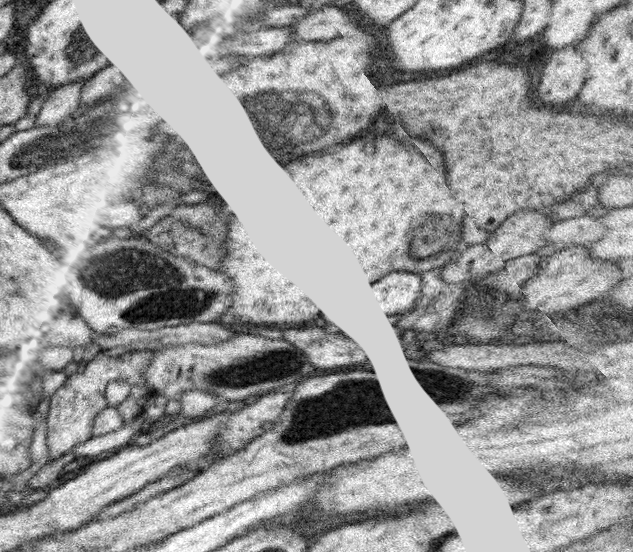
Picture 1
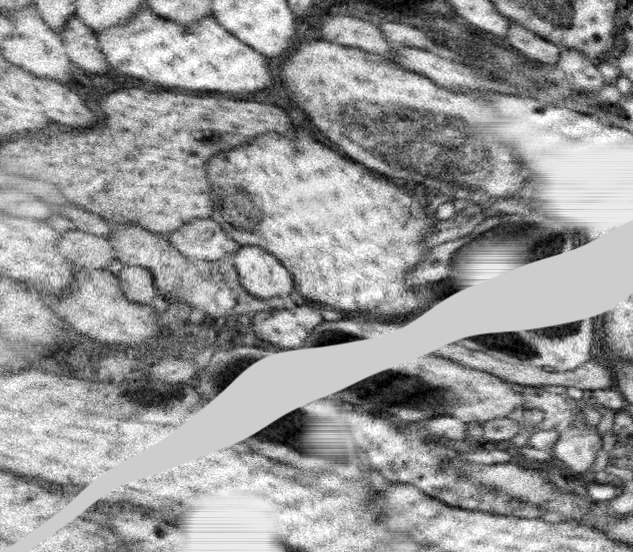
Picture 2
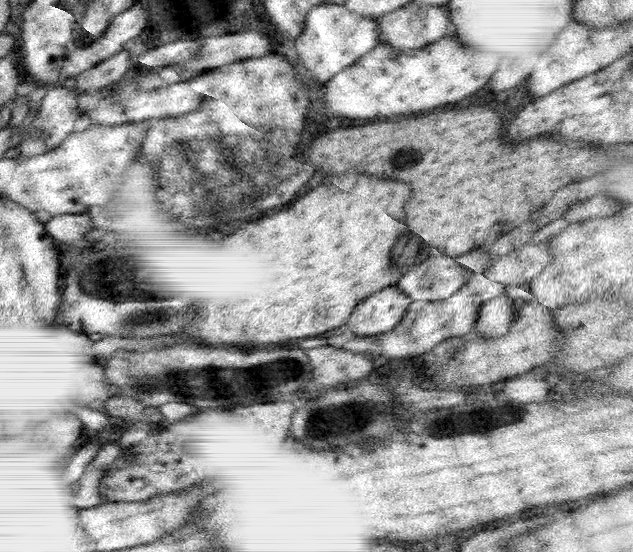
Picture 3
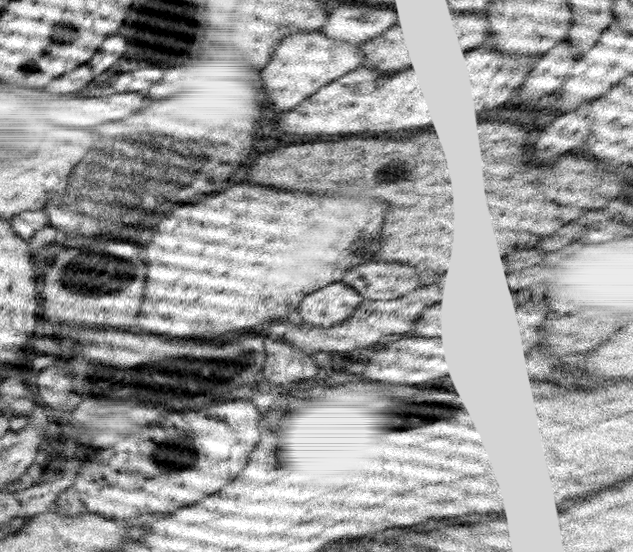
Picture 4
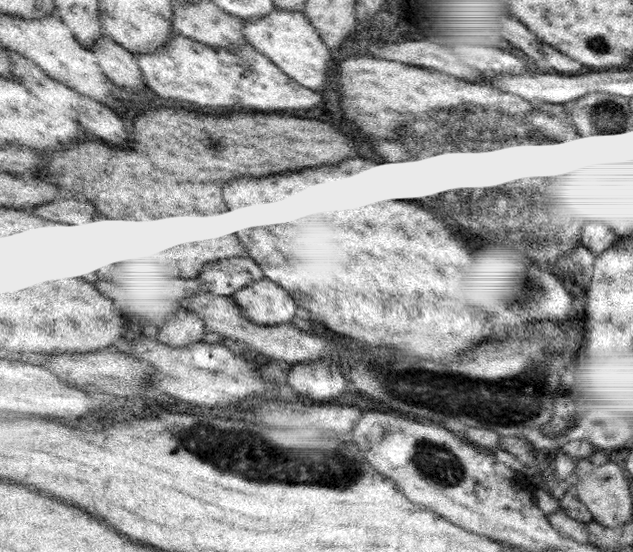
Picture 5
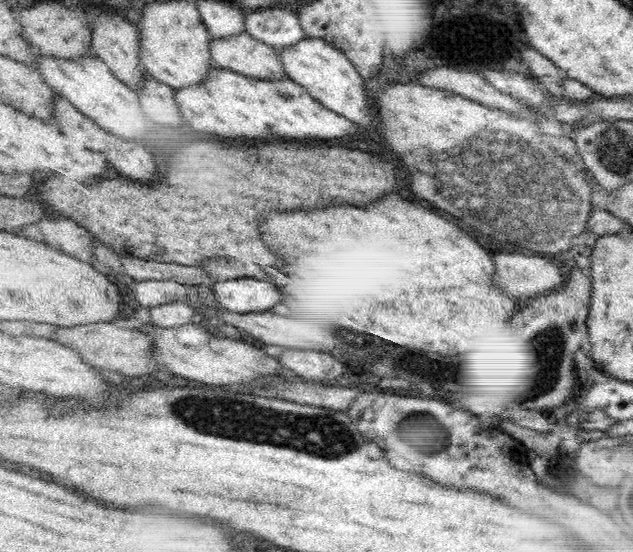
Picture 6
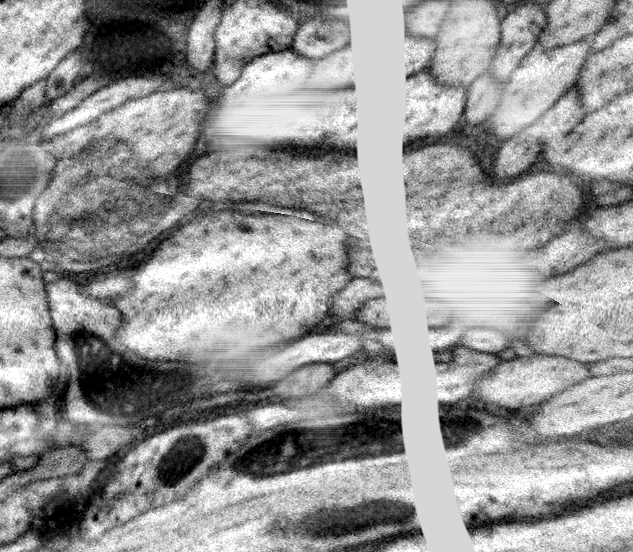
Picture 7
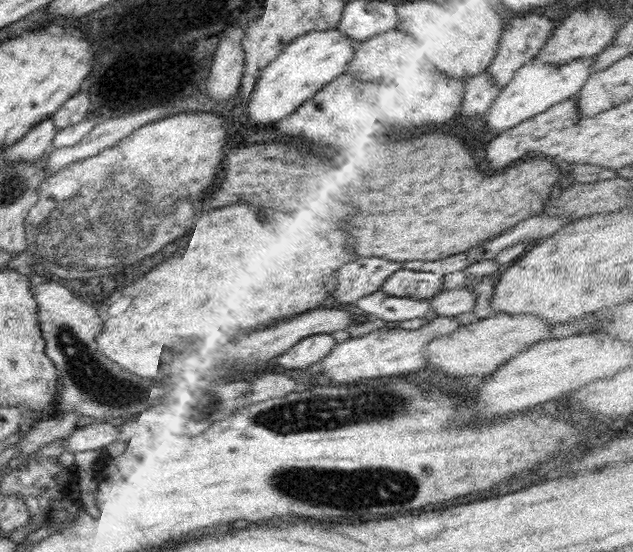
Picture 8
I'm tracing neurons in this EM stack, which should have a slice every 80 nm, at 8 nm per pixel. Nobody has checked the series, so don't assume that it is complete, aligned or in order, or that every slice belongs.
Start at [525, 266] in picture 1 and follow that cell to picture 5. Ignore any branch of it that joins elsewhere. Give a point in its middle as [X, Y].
[182, 328]

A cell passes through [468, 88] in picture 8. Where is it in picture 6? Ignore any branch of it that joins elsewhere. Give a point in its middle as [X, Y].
[157, 100]

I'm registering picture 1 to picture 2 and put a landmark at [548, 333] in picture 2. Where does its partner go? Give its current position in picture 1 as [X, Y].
[114, 292]

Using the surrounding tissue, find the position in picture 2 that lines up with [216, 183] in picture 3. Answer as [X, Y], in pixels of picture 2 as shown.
[441, 152]

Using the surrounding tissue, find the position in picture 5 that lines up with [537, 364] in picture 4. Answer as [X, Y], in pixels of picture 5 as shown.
[124, 398]

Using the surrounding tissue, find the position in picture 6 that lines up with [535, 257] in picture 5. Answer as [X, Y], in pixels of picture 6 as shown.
[538, 244]

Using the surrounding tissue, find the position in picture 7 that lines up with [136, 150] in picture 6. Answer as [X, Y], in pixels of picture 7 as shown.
[519, 137]

